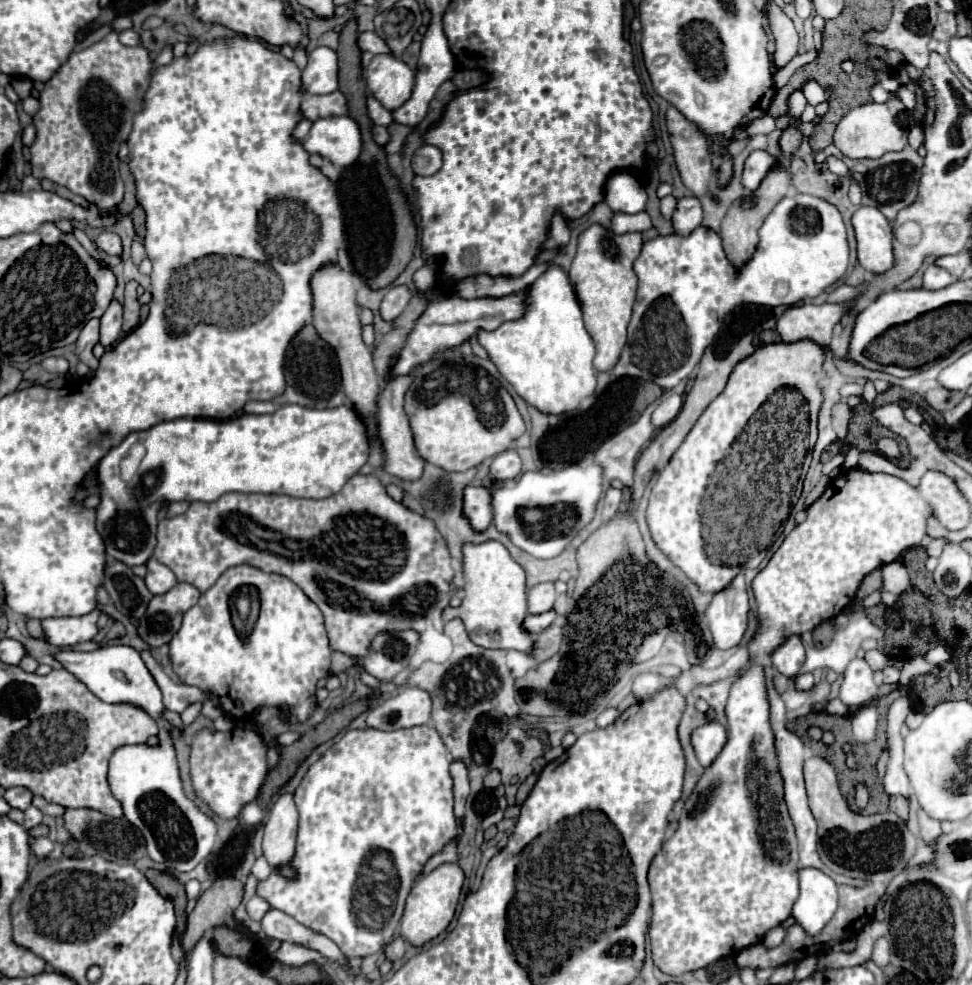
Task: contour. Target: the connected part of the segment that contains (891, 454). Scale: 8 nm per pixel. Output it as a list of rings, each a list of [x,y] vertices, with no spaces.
[[[882,438],[880,444],[878,444],[878,450],[882,454],[886,454],[886,458],[900,458],[900,450],[898,450],[898,444],[892,440],[892,438]]]

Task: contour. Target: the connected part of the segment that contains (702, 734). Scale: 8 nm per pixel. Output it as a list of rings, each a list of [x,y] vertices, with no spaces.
[[[710,720],[692,732],[690,742],[694,746],[698,762],[702,766],[710,766],[710,760],[718,756],[718,748],[722,748],[726,742],[726,728],[718,720]]]

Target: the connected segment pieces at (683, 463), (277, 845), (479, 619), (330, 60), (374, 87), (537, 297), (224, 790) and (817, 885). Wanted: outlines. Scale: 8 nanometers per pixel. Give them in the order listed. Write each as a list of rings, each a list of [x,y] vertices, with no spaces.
[[[810,338],[798,340],[798,342],[778,342],[778,344],[766,344],[754,350],[748,358],[740,360],[724,388],[724,392],[704,410],[704,414],[698,418],[682,446],[674,452],[668,466],[660,472],[656,486],[652,488],[652,496],[646,510],[646,520],[652,532],[654,542],[658,548],[678,566],[686,572],[686,576],[696,582],[704,592],[718,592],[730,584],[730,580],[738,574],[738,566],[728,564],[714,564],[708,560],[704,552],[704,540],[702,540],[702,522],[700,522],[700,500],[706,490],[706,482],[710,474],[714,472],[716,464],[724,458],[726,450],[734,442],[734,438],[744,430],[750,416],[762,406],[762,402],[780,386],[796,388],[804,394],[804,398],[810,404],[810,428],[808,432],[808,451],[800,470],[798,484],[803,484],[809,470],[812,451],[818,440],[818,414],[820,406],[824,402],[822,388],[818,382],[822,376],[822,362],[826,360],[828,350],[820,344],[816,344]]]
[[[282,794],[270,808],[264,824],[264,856],[270,866],[282,866],[284,876],[294,876],[288,868],[290,856],[294,856],[298,828],[298,808],[292,794]]]
[[[482,542],[482,544],[464,544],[464,600],[460,608],[448,608],[444,618],[462,618],[470,640],[482,648],[500,648],[500,650],[518,650],[524,654],[534,652],[536,634],[528,632],[522,622],[528,614],[526,604],[526,574],[516,564],[508,550],[500,542]]]
[[[320,46],[308,54],[308,66],[302,72],[302,86],[310,94],[330,94],[338,90],[338,56]]]
[[[392,54],[374,56],[363,77],[367,89],[388,110],[400,108],[410,98],[414,88],[414,72]]]
[[[552,264],[530,284],[526,304],[524,318],[504,322],[492,332],[478,332],[478,342],[526,404],[542,414],[560,416],[564,412],[574,412],[584,398],[595,395],[598,372],[592,366],[596,350],[594,340],[584,328],[580,302],[568,276]]]
[[[202,730],[194,736],[190,754],[190,776],[196,794],[222,818],[234,818],[242,806],[256,800],[258,790],[266,778],[266,746],[252,730],[212,732]]]
[[[816,868],[800,870],[800,896],[794,902],[792,918],[808,936],[816,936],[830,922],[838,906],[836,882]]]

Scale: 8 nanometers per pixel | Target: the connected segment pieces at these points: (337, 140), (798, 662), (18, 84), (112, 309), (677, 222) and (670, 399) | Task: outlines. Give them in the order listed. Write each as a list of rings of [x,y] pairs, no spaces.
[[[332,116],[316,120],[304,140],[308,154],[320,154],[334,166],[352,166],[362,150],[362,134],[350,116]]]
[[[792,636],[790,640],[786,640],[786,644],[782,644],[782,648],[778,648],[778,652],[770,656],[770,660],[780,674],[794,680],[804,664],[804,646],[800,636]]]
[[[14,78],[10,84],[14,86],[14,90],[16,90],[16,94],[18,94],[20,98],[26,98],[26,96],[30,96],[32,84],[30,84],[30,80],[28,80],[28,78]]]
[[[114,298],[100,318],[100,344],[102,346],[112,346],[120,338],[120,328],[122,328],[122,304]]]
[[[680,198],[672,216],[672,224],[682,236],[688,236],[694,228],[698,228],[702,224],[702,206],[698,198]]]
[[[678,394],[666,396],[652,412],[652,426],[656,430],[664,428],[666,424],[670,424],[678,416],[680,408],[682,408],[682,396],[678,396]]]

